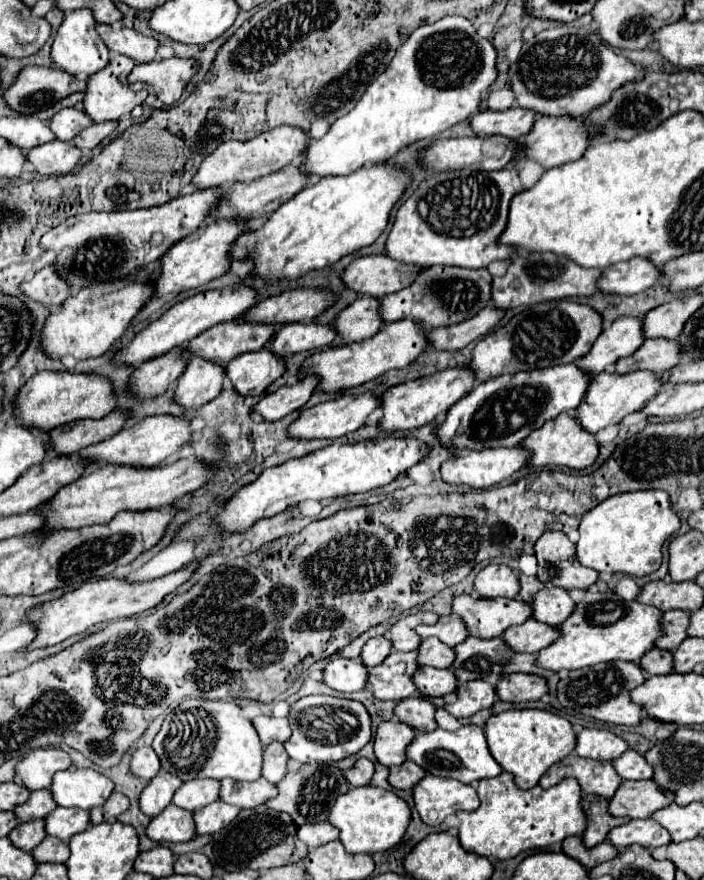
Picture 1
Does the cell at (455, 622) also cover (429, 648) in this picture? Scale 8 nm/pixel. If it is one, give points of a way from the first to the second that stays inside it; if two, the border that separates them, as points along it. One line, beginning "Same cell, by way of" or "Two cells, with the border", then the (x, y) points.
Two cells, with the border (421, 640), (430, 637), (437, 637), (440, 641), (442, 641), (442, 643), (445, 643), (446, 645), (449, 645), (451, 648), (453, 648)

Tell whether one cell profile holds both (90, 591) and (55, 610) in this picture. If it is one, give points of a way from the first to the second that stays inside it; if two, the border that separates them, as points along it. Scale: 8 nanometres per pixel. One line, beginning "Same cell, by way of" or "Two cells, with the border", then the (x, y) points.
Same cell, by way of (73, 603)

